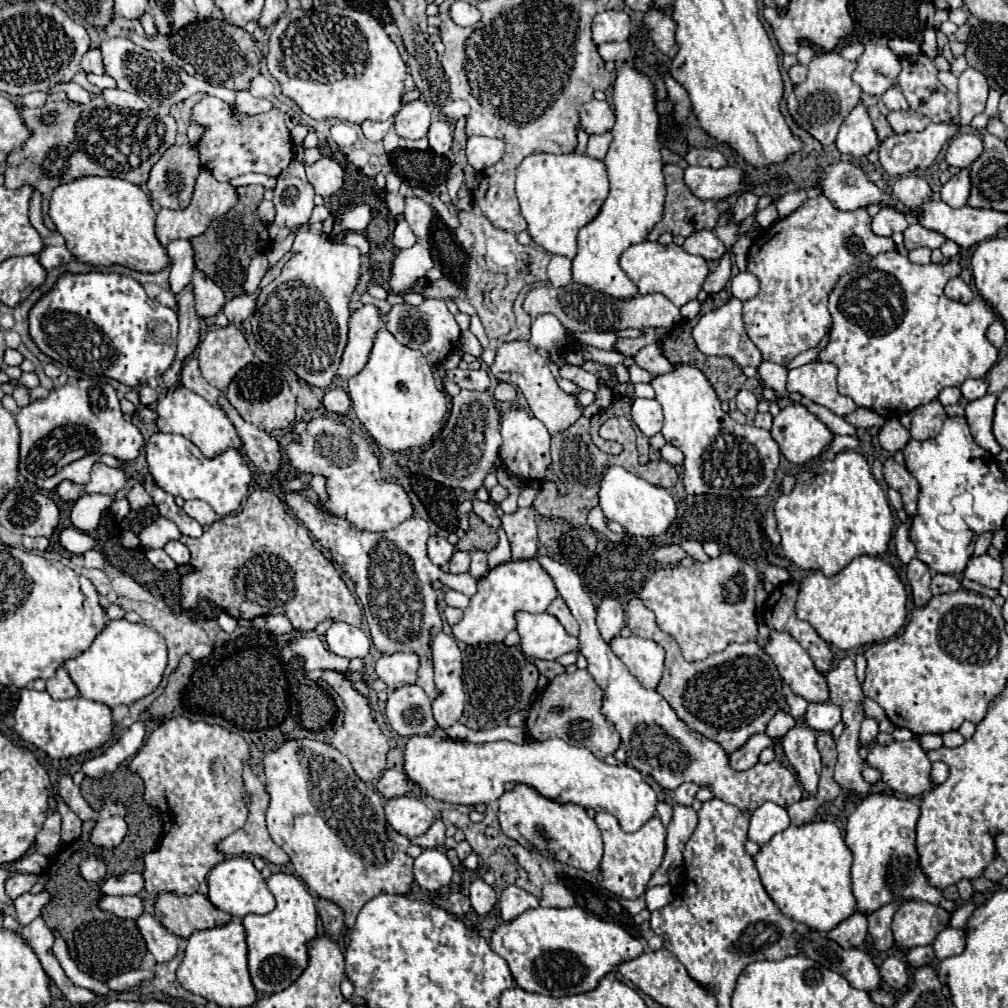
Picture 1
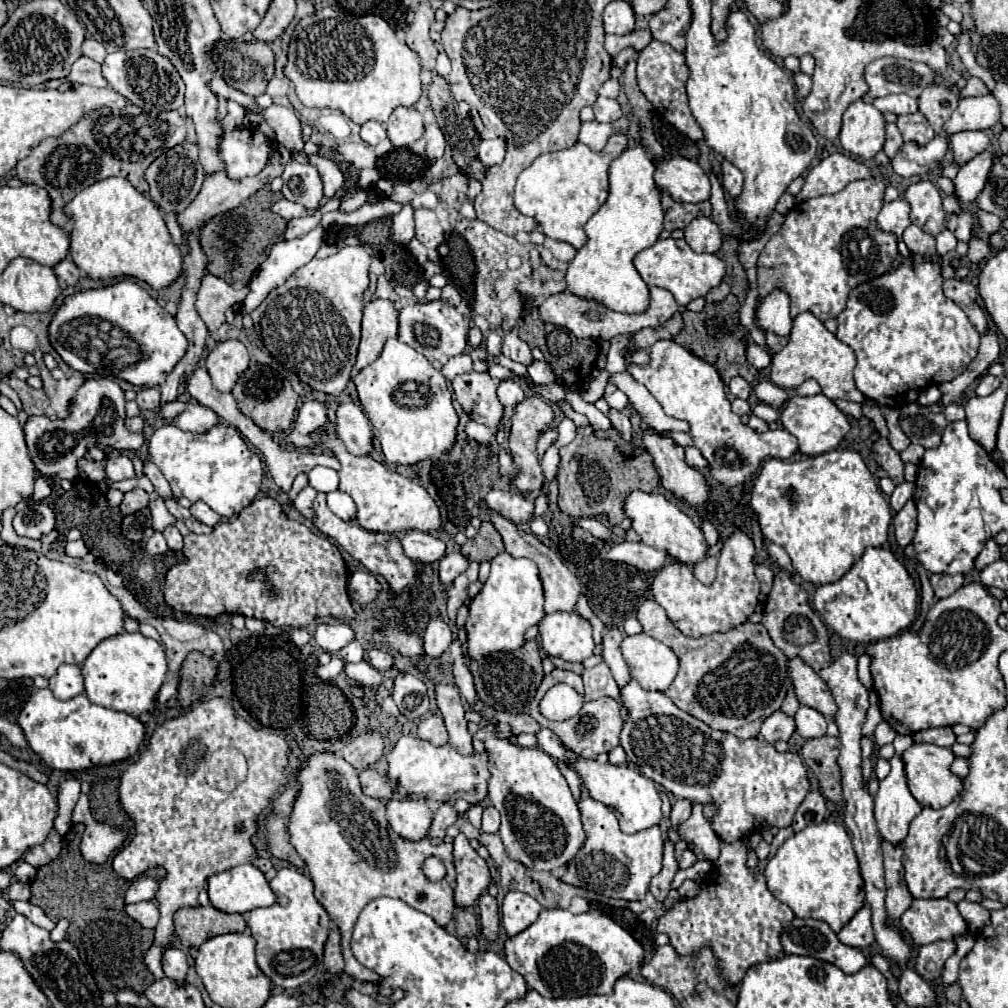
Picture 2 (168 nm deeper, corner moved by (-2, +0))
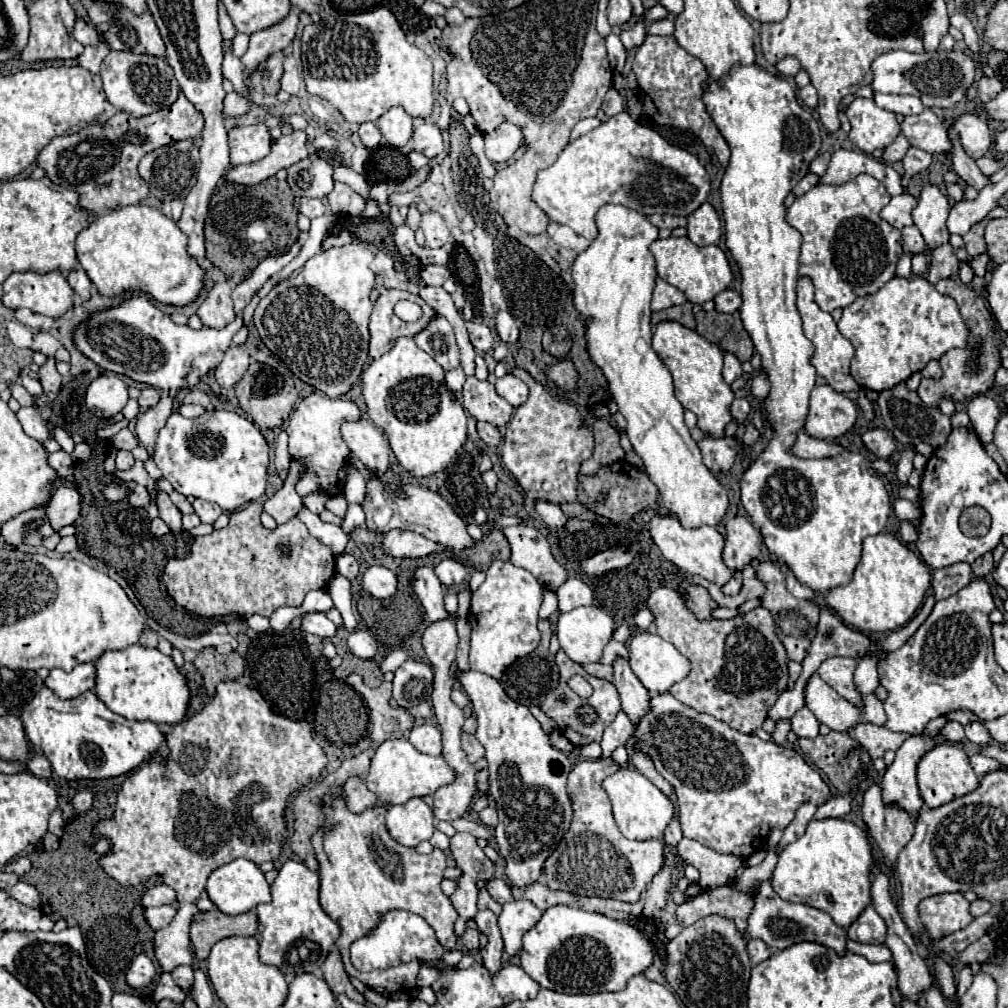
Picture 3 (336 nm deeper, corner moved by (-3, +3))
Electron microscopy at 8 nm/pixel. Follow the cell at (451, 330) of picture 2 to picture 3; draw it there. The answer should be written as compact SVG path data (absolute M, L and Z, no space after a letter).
M435 315L429 325L415 335L417 347L429 353L445 371L459 365L459 347L453 327L443 315Z

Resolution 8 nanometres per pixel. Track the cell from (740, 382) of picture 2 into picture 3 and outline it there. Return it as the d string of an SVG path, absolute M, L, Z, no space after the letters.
M725 353L725 365L723 365L723 381L727 385L731 385L735 379L739 379L743 375L743 369L741 369L741 363L735 355L731 353Z

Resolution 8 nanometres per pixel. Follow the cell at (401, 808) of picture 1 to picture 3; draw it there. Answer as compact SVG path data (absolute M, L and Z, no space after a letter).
M419 797L409 799L403 805L387 807L387 829L405 847L417 847L421 841L431 839L433 809Z

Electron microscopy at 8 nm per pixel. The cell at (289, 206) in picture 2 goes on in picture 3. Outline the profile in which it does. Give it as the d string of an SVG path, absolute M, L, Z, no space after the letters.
M303 197L299 203L299 213L313 219L313 217L319 217L325 213L325 205L321 203L321 199Z

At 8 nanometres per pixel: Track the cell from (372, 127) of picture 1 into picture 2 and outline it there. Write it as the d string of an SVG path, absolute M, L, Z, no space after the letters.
M370 120L370 122L362 124L360 138L362 138L364 142L368 142L370 146L376 146L380 140L386 138L386 128L384 128L384 124L380 124L380 122L372 122L372 120Z

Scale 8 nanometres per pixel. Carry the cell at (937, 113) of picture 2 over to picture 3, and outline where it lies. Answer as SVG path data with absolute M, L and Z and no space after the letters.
M943 117L943 127L945 127L947 137L949 137L951 145L953 145L953 151L951 151L953 171L955 171L967 185L971 185L971 187L975 187L975 189L979 191L979 189L987 183L987 177L979 171L979 167L975 165L975 159L971 159L971 157L963 151L961 143L959 143L959 135L955 133L953 125L955 125L955 119L953 119L953 117Z

